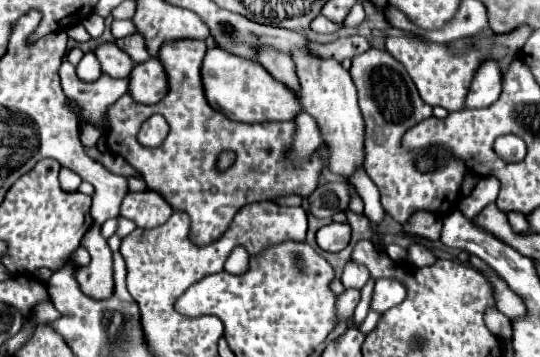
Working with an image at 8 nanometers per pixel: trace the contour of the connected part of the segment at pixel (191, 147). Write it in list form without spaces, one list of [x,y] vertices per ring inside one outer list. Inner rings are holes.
[[[173,40],[161,46],[157,58],[163,62],[169,92],[153,106],[135,104],[129,94],[124,94],[107,112],[111,128],[105,134],[113,156],[125,158],[139,170],[147,188],[161,192],[171,208],[181,208],[189,214],[189,240],[197,242],[197,246],[217,242],[225,228],[229,228],[235,212],[249,202],[271,200],[277,194],[289,192],[309,196],[317,188],[317,176],[323,168],[319,154],[311,154],[311,160],[301,166],[285,160],[285,150],[295,132],[293,122],[241,124],[213,110],[203,96],[199,74],[205,52],[207,46],[203,40]],[[153,114],[161,114],[169,124],[169,134],[159,148],[147,148],[137,142],[141,124]],[[221,152],[235,152],[237,156],[229,170],[217,170]]]

